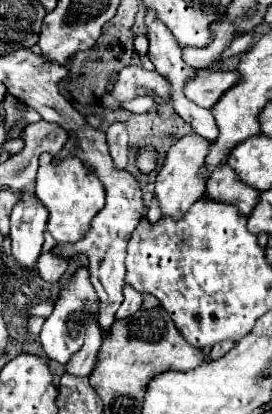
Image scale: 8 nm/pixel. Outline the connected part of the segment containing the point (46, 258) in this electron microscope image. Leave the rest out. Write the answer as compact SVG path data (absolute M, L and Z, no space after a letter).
M43 252L37 260L37 268L39 268L39 276L45 280L45 282L57 282L65 270L67 270L67 264L69 264L69 258L63 258L59 254L53 254L53 252Z

